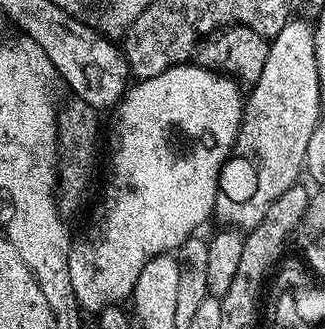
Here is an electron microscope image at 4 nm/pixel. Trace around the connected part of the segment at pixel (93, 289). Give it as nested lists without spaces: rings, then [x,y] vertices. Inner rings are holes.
[[[184,64],[174,66],[165,72],[161,72],[152,78],[144,78],[136,81],[123,95],[122,102],[114,107],[115,123],[111,126],[111,134],[115,137],[115,151],[111,154],[111,175],[107,178],[107,187],[103,190],[103,199],[95,206],[92,212],[92,222],[88,224],[87,231],[70,239],[69,249],[67,251],[67,265],[69,266],[69,276],[71,277],[70,290],[75,293],[75,301],[84,311],[94,310],[99,312],[104,307],[123,304],[130,299],[137,285],[137,276],[141,276],[141,268],[147,266],[149,260],[158,254],[171,254],[178,251],[179,245],[186,238],[192,237],[195,230],[208,217],[209,219],[215,213],[215,197],[218,194],[219,173],[222,166],[226,164],[230,156],[234,142],[237,140],[239,125],[243,122],[243,108],[245,105],[245,94],[240,83],[233,78],[228,78],[226,74],[221,74],[217,70],[206,70],[204,66],[194,64]]]

